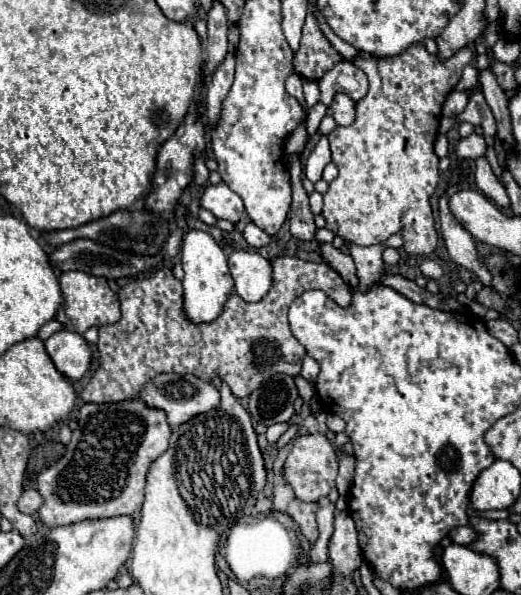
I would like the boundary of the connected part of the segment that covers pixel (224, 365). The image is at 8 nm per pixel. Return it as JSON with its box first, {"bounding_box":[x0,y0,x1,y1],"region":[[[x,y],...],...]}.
{"bounding_box":[79,256,353,404],"region":[[[277,256],[271,260],[271,268],[273,268],[273,286],[263,300],[249,304],[249,302],[243,302],[243,298],[231,294],[223,306],[223,312],[213,322],[203,322],[203,324],[193,324],[187,318],[183,310],[183,284],[181,280],[173,276],[169,268],[161,268],[147,278],[125,284],[119,290],[121,320],[111,326],[99,328],[99,340],[97,340],[99,366],[95,374],[91,376],[91,380],[83,386],[79,398],[87,402],[95,402],[95,404],[131,400],[139,396],[139,390],[147,384],[147,380],[163,372],[193,374],[205,382],[219,378],[221,382],[225,382],[231,388],[235,398],[247,398],[263,380],[275,374],[289,374],[293,378],[299,376],[305,348],[299,344],[299,340],[289,330],[287,310],[291,302],[307,290],[323,290],[331,300],[337,300],[337,306],[349,308],[353,290],[325,262],[309,262],[309,260],[301,260],[293,256]]]}

